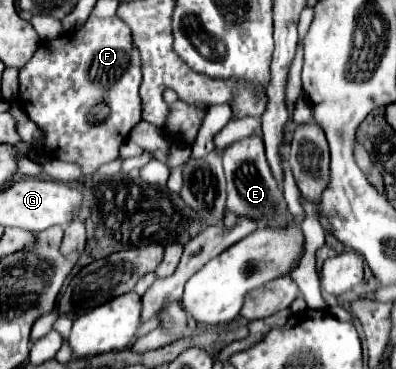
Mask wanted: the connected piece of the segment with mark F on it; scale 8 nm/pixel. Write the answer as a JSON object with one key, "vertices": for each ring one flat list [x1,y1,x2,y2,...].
{"vertices":[[89,17,87,23,73,31,73,33,65,33,59,35,53,41,43,41,39,45,39,49,35,51,35,55,19,69,19,103,23,107,23,111,27,113,27,117,31,121,37,123,37,127,45,133,45,151,51,157,57,157,61,161,71,161,71,163,79,163,83,169,83,175,93,175,97,167,101,167,103,163,109,163,113,159,119,157,119,147,121,143,129,137,129,131,141,121,141,97,139,97,139,85,141,85,141,59,139,59,139,51,135,51,135,45,131,43,131,29,119,19,119,17,107,17,107,19,97,19,97,17]]}

